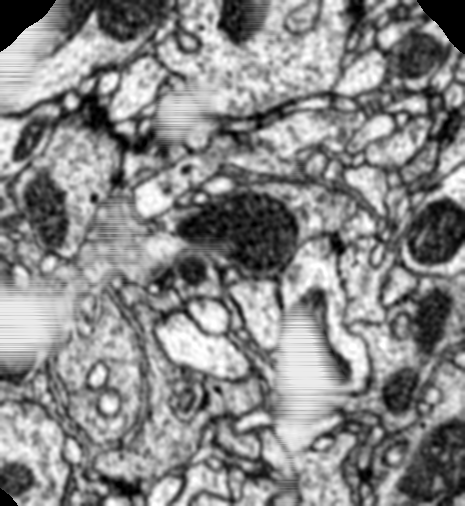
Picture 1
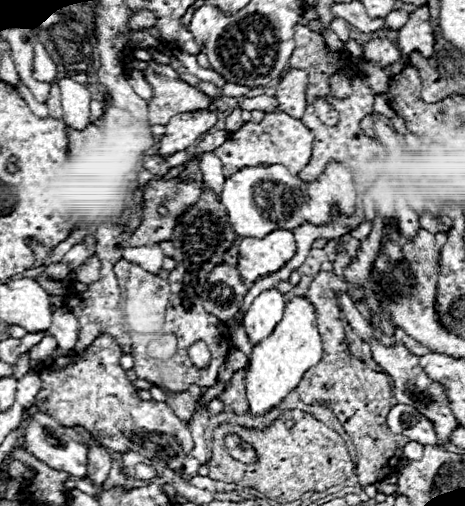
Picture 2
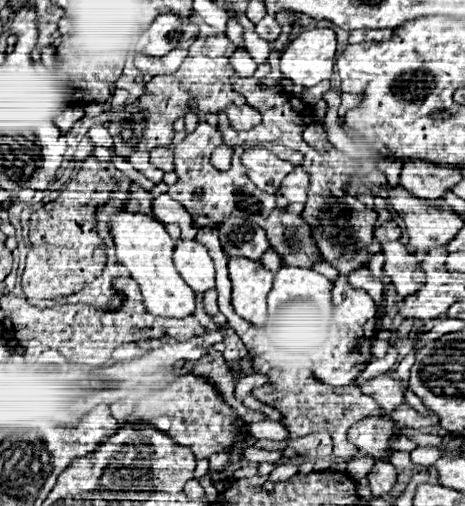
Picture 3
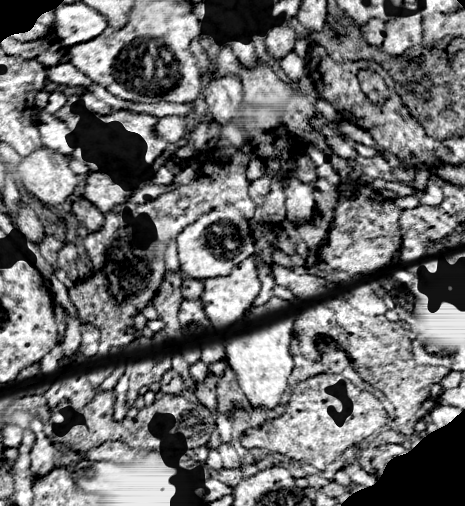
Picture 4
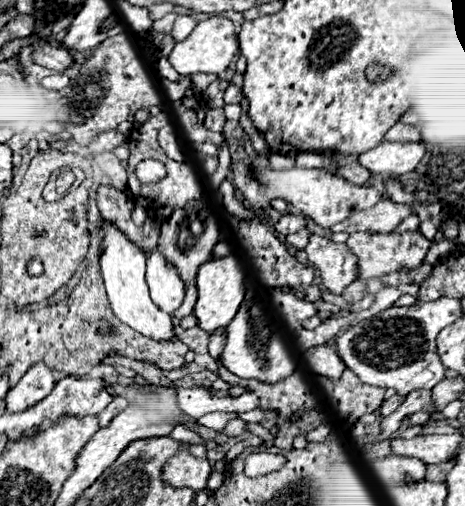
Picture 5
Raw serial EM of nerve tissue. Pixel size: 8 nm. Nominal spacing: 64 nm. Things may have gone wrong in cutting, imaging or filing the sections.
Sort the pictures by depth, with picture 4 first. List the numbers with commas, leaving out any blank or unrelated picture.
4, 3, 2, 5, 1

